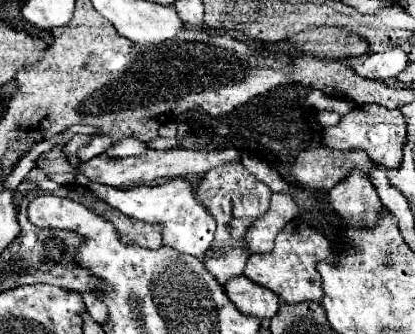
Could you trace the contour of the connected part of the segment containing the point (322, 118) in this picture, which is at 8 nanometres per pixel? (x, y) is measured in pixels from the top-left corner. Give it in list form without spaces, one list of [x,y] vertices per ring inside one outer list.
[[[319,111],[317,113],[317,121],[323,125],[323,127],[333,127],[341,121],[341,115],[335,113],[335,111]]]

